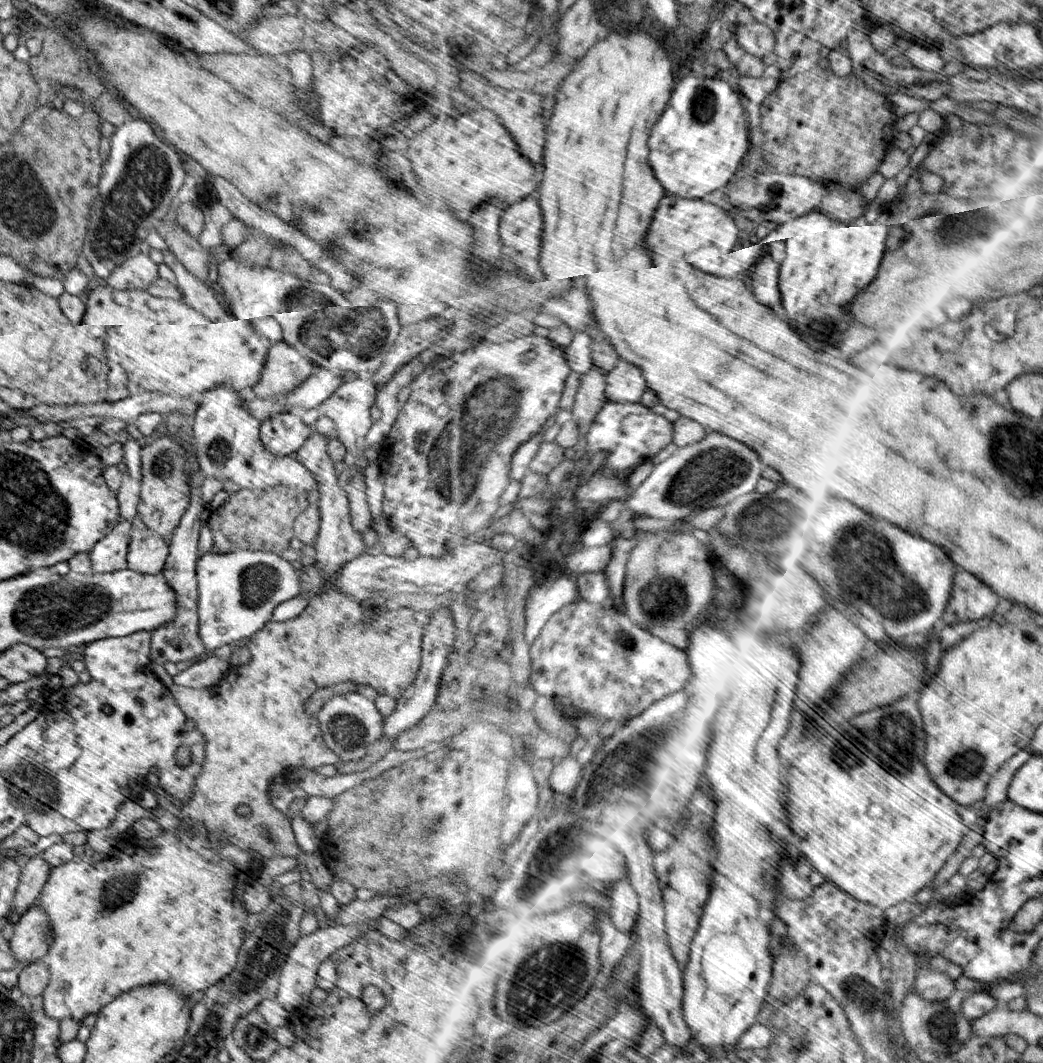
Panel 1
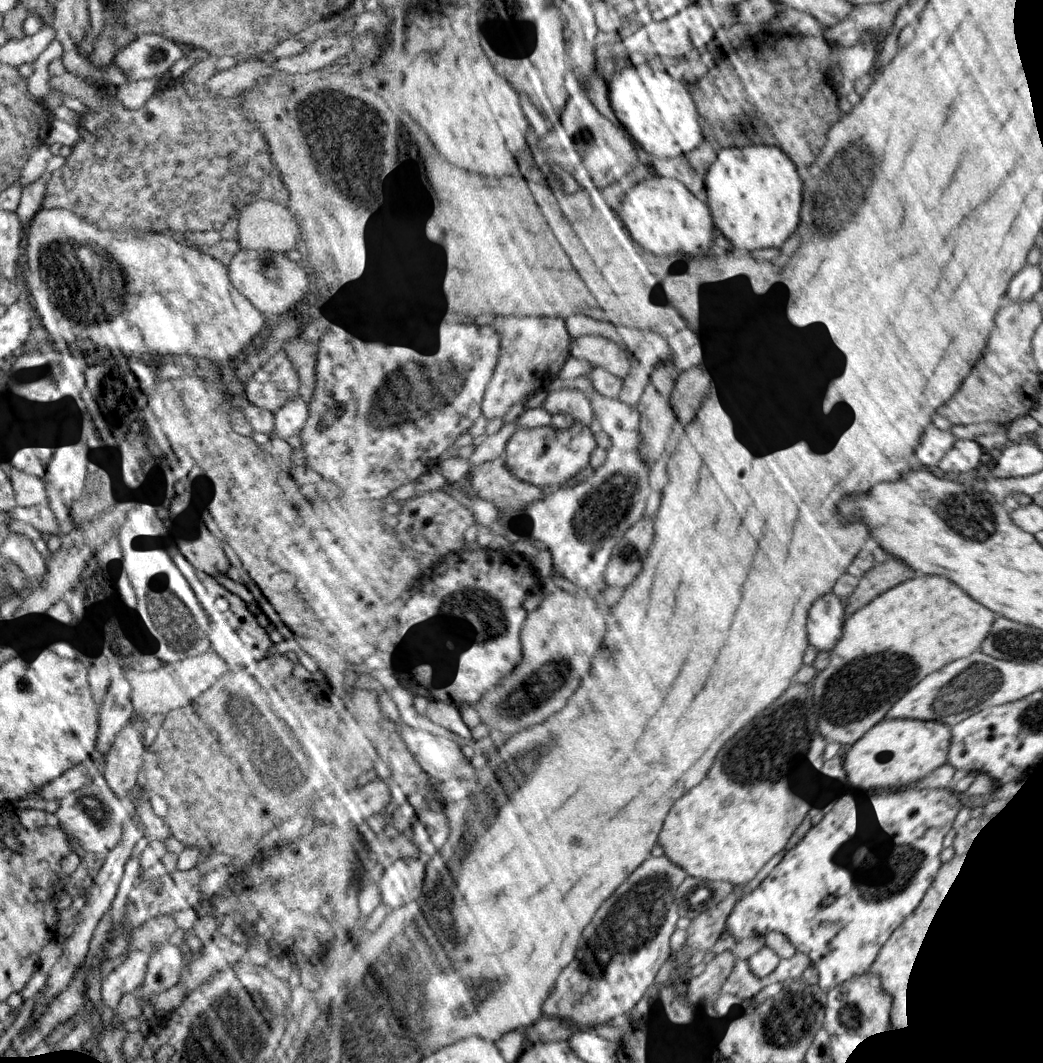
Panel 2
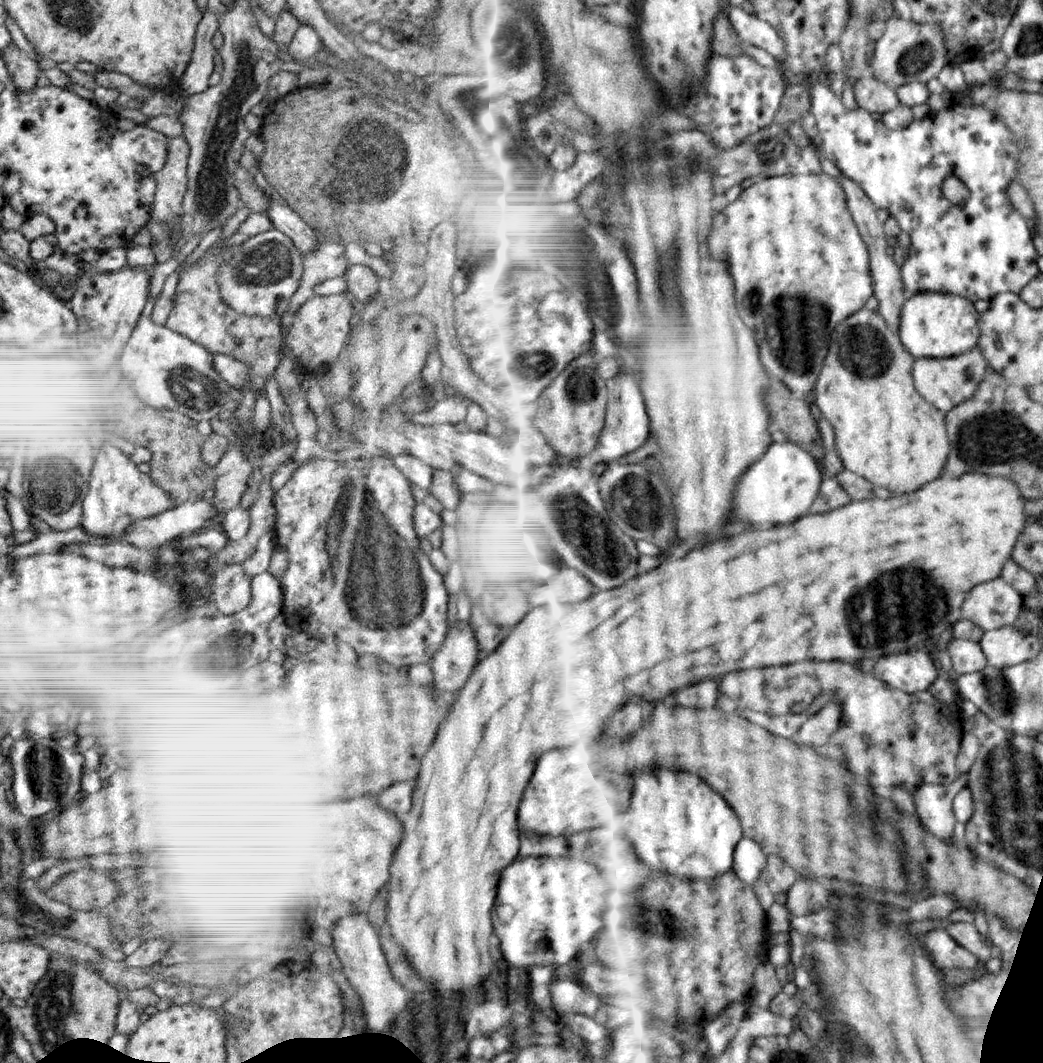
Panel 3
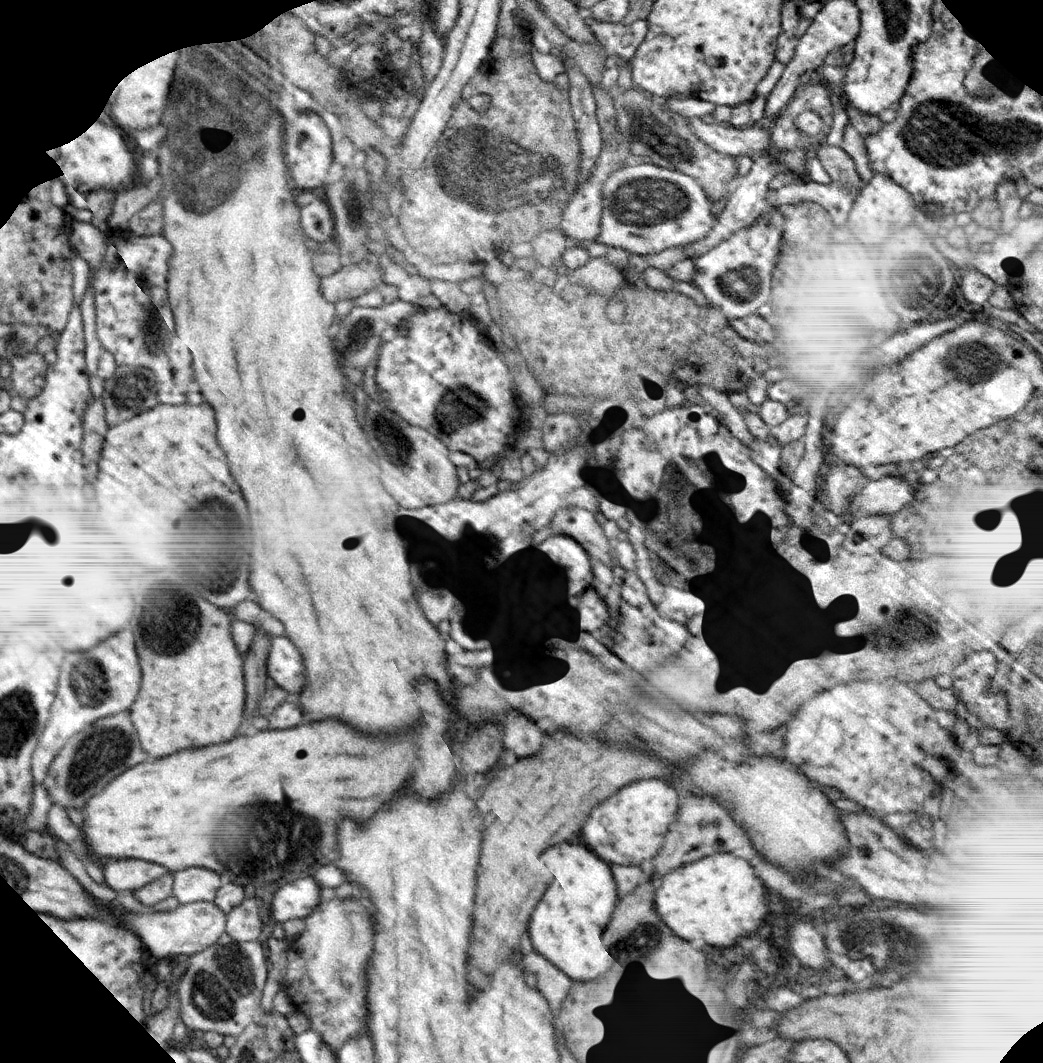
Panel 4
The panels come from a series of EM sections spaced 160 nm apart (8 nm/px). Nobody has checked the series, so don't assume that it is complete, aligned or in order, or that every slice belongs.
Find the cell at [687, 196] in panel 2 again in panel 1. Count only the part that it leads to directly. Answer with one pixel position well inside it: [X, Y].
[694, 241]

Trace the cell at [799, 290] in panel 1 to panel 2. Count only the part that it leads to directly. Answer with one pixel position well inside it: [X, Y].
[755, 197]

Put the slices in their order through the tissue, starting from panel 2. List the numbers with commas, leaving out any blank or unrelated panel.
2, 4, 3, 1

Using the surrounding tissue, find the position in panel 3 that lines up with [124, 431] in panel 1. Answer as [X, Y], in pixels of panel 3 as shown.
[4, 511]

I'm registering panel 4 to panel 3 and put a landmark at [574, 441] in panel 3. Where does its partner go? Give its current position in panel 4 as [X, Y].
[449, 505]

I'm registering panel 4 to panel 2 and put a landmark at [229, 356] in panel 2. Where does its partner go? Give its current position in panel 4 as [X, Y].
[820, 427]

